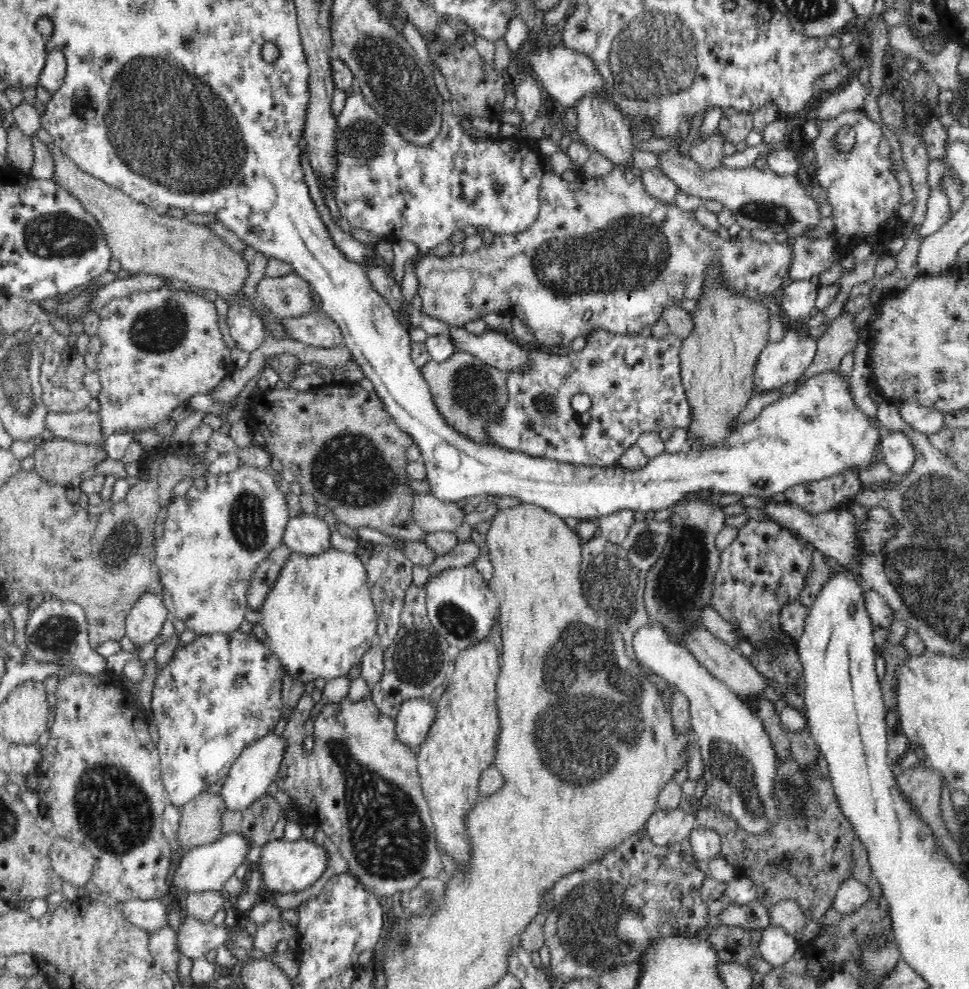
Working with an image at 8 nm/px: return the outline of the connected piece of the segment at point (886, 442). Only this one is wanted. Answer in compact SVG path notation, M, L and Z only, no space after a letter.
M889 432L879 444L886 466L896 478L908 474L915 462L915 451L904 432Z

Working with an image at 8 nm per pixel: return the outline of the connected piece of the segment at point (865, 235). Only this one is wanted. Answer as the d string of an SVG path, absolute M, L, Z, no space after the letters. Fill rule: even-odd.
M859 109L843 111L833 118L819 122L819 134L812 139L814 162L816 162L815 183L826 190L832 204L832 216L836 222L836 234L832 236L835 252L839 258L850 253L850 242L860 244L874 240L876 232L894 232L894 226L900 224L896 210L900 208L900 184L896 174L890 170L890 146L882 136L881 125ZM844 124L850 124L855 130L854 148L845 153L832 149L834 136Z

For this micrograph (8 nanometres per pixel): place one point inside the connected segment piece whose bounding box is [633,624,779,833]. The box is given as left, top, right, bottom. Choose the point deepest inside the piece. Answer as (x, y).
(738, 758)

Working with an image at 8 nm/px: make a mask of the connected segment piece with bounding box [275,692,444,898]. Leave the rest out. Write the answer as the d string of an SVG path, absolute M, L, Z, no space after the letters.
M305 692L290 713L282 734L288 741L288 748L275 778L278 788L287 792L304 814L312 814L316 826L332 839L336 850L346 860L348 872L370 893L392 898L394 894L412 891L421 879L437 878L444 866L435 842L430 807L419 786L416 749L397 739L395 719L382 713L373 703L372 696L366 696L360 702L344 700L336 706L328 706L328 712L322 712L324 718L316 718L315 742L308 753L302 747L306 738L304 723L311 717L314 704Z

